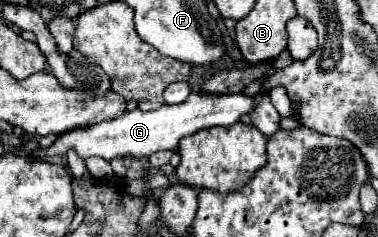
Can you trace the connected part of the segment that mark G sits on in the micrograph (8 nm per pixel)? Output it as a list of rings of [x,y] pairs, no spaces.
[[[192,92],[186,102],[176,106],[162,106],[154,112],[142,112],[140,108],[132,112],[124,112],[122,116],[94,124],[90,128],[76,128],[66,134],[62,134],[48,150],[38,148],[36,158],[46,156],[62,156],[70,148],[76,150],[80,158],[100,156],[104,160],[112,160],[116,156],[132,156],[132,158],[144,158],[158,150],[174,150],[178,146],[178,140],[184,136],[190,136],[202,128],[208,126],[232,126],[238,122],[242,114],[250,114],[250,110],[256,106],[256,100],[252,96],[244,94],[222,94],[222,96],[210,96],[202,92]]]

